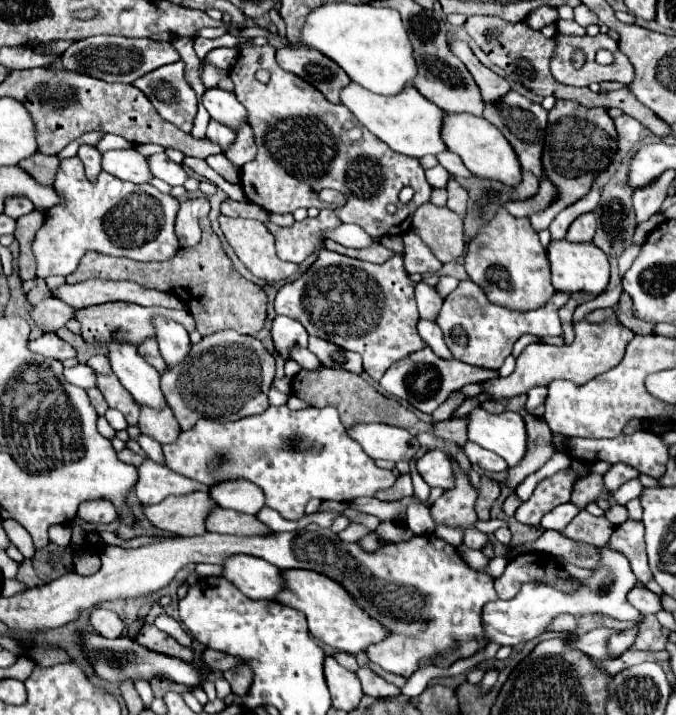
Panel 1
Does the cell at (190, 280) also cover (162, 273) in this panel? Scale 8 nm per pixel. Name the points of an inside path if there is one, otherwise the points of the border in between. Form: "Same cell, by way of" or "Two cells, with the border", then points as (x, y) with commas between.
Same cell, by way of (176, 276)

